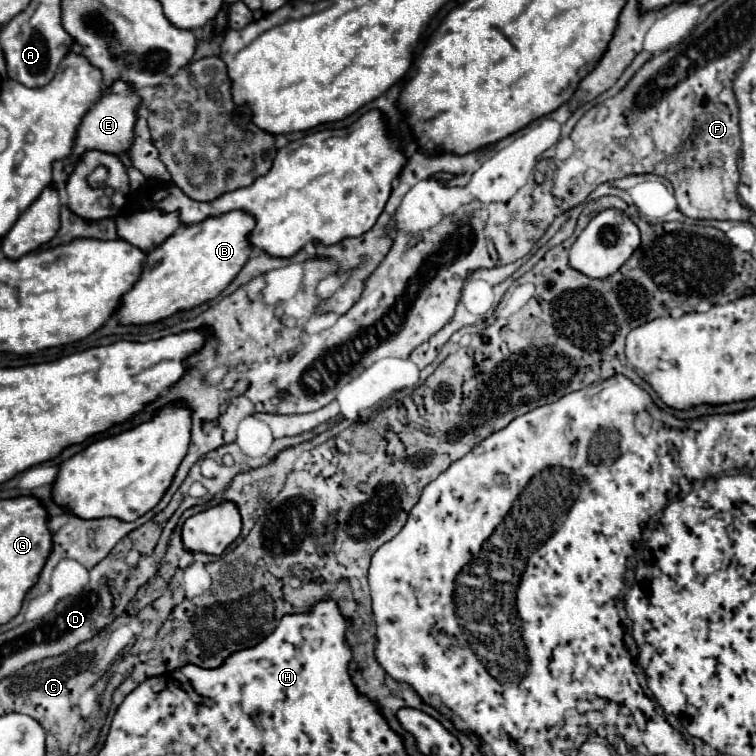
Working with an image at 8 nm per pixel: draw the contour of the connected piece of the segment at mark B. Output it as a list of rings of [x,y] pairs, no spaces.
[[[234,209],[220,217],[208,217],[200,223],[180,227],[166,243],[162,243],[162,247],[148,251],[148,261],[140,279],[134,283],[132,291],[122,297],[118,309],[120,323],[154,323],[180,309],[192,309],[214,299],[246,265],[254,249],[248,241],[254,225],[256,219],[248,211]]]

